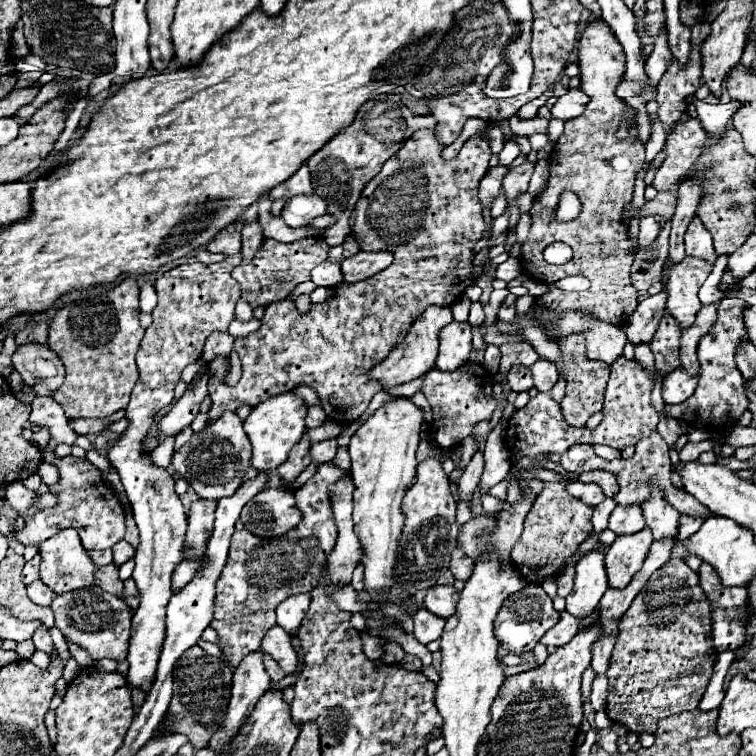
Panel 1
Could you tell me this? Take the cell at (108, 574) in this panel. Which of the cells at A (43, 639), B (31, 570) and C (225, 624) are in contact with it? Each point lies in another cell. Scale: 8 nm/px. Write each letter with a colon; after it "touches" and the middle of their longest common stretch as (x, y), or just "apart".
A: apart
B: apart
C: apart

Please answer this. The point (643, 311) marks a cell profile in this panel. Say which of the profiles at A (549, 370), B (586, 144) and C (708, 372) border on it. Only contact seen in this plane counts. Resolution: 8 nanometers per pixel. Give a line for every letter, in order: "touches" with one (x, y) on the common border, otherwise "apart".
A: apart
B: touches (631, 315)
C: apart

